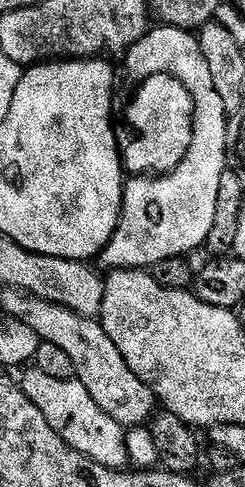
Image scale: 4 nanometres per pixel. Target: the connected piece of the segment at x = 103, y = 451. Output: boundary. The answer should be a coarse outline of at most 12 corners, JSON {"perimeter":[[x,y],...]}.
{"perimeter":[[37,366],[22,393],[72,450],[122,470],[127,429],[76,378]]}

